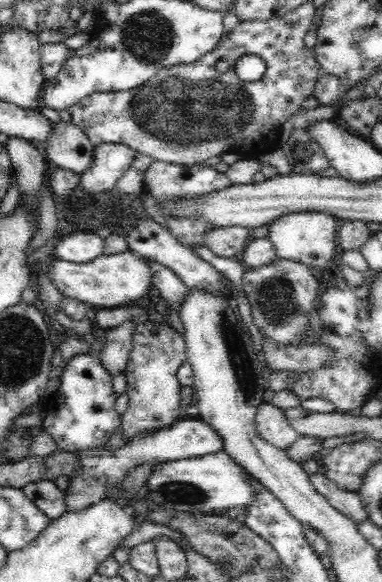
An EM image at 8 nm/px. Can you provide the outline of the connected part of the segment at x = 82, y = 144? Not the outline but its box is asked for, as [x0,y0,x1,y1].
[43,121,94,174]

